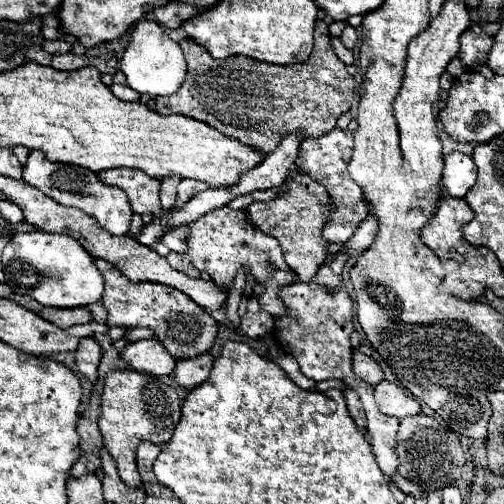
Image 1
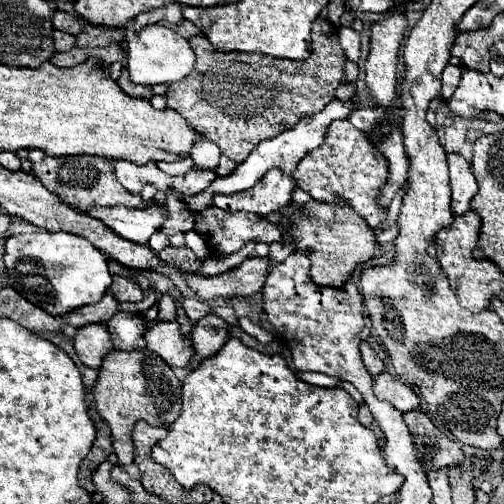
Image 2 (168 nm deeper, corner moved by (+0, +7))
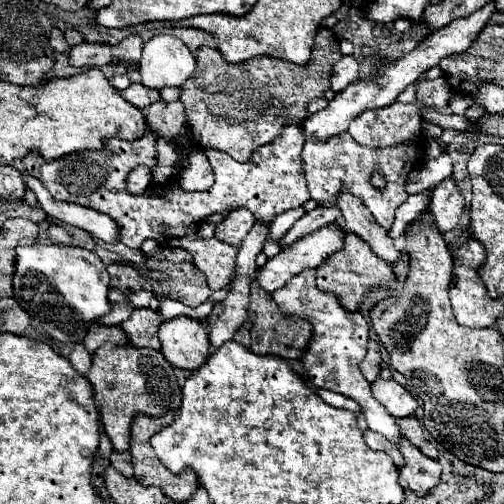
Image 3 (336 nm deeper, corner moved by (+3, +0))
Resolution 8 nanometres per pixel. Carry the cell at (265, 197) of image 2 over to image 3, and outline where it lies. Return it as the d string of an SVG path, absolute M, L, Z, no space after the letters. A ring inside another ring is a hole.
M289 123L277 139L259 147L247 163L237 163L219 149L203 149L215 169L215 183L205 193L183 191L177 177L169 179L169 183L151 183L139 195L127 191L127 175L137 165L145 165L149 171L157 165L157 135L151 131L143 133L135 141L107 139L99 151L75 151L53 161L47 161L37 153L29 153L23 159L23 169L41 179L55 199L77 203L111 217L119 227L121 243L127 247L139 247L145 239L153 239L159 247L181 247L189 251L193 263L205 273L209 287L219 291L229 287L235 275L237 247L217 237L199 237L199 225L213 213L237 207L247 207L261 221L273 221L279 213L301 207L309 201L311 195L301 171L303 143L303 125Z

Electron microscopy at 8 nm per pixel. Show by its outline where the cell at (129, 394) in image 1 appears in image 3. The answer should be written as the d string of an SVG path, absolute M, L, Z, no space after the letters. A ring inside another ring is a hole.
M105 343L95 351L87 379L95 389L101 423L115 451L129 449L129 425L135 413L157 417L169 411L177 411L181 405L181 387L175 377L175 369L165 361L161 351L155 349Z

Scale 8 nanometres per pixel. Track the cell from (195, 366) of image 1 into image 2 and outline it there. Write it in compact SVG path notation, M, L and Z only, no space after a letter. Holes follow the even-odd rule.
M204 316L196 322L194 332L192 332L192 348L194 348L194 356L198 360L206 360L216 356L216 352L224 346L224 342L228 340L228 330L230 326L218 318L218 316Z

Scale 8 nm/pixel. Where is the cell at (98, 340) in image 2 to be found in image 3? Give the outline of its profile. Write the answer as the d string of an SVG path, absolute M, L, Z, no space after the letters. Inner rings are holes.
M93 323L93 327L89 327L89 335L85 337L85 349L87 349L89 353L95 353L103 343L127 345L129 339L127 339L125 331L123 331L119 325Z

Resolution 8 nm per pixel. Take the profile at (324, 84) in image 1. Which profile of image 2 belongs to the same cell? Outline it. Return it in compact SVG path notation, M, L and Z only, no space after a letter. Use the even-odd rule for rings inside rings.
M322 16L312 24L312 52L302 62L258 52L218 52L204 36L194 36L188 42L196 54L196 64L184 80L168 86L168 108L180 112L234 162L244 162L258 142L270 140L296 126L304 116L320 112L336 98L334 92L346 78L348 58L340 48L338 28Z

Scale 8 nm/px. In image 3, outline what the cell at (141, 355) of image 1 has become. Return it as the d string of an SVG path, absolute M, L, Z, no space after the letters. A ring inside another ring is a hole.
M175 317L159 327L161 353L179 369L197 369L209 359L209 329L205 321L191 317Z

